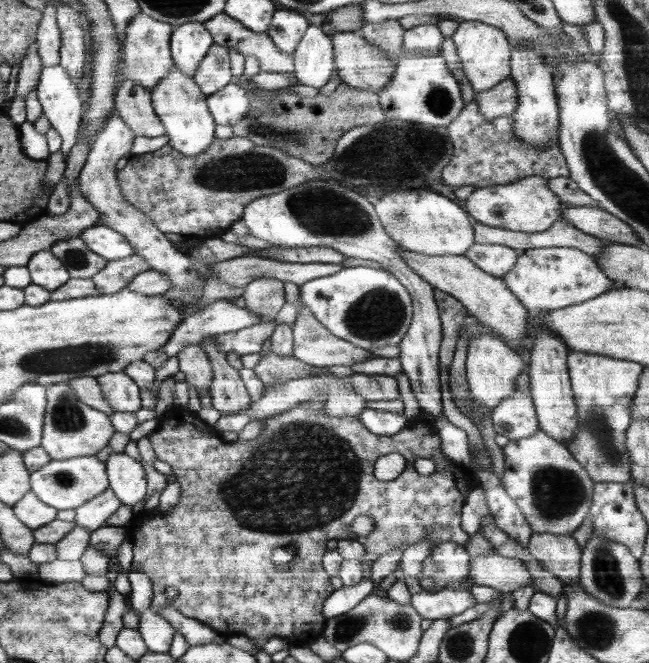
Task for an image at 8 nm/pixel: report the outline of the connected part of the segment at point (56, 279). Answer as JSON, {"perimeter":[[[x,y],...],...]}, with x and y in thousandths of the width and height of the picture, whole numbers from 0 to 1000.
{"perimeter":[[[77,377],[63,379],[46,389],[40,398],[48,425],[80,440],[97,431],[106,421],[102,404]]]}

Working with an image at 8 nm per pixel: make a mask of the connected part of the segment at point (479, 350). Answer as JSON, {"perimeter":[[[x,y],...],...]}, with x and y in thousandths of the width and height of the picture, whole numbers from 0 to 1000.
{"perimeter":[[[740,504],[720,520],[716,560],[726,600],[757,621],[777,600],[797,590],[795,570],[804,563],[814,546],[787,523],[761,505]]]}

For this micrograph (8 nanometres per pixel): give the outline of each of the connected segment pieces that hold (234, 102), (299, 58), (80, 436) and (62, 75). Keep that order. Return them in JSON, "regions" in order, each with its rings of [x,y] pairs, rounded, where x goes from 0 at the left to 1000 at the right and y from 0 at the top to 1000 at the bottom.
{"regions":[[[[359,121],[336,140],[319,143],[333,187],[362,189],[379,175],[385,160],[384,139]]],[[[492,39],[473,42],[455,80],[450,80],[453,109],[461,127],[495,134],[510,122],[516,106],[512,57]]],[[[102,578],[72,584],[71,633],[66,640],[65,671],[83,694],[119,688],[142,688],[160,677],[176,658],[177,644],[169,626],[139,614],[117,597]]],[[[86,100],[65,101],[59,130],[54,130],[59,151],[66,163],[66,173],[76,181],[79,193],[94,205],[94,226],[99,238],[106,235],[108,225],[116,219],[125,175],[128,173],[128,148],[119,127],[111,124],[100,103]]]]}

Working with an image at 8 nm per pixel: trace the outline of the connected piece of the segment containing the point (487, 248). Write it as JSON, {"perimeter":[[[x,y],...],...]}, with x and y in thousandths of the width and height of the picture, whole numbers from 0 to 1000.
{"perimeter":[[[733,368],[713,386],[750,413],[773,419],[792,403],[800,380],[777,368]]]}

